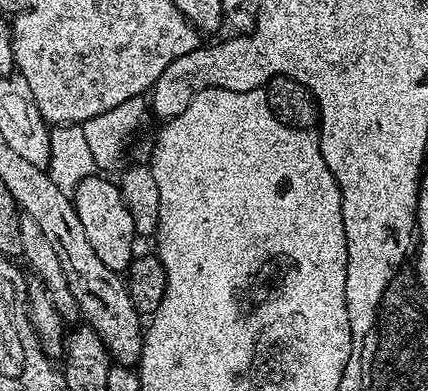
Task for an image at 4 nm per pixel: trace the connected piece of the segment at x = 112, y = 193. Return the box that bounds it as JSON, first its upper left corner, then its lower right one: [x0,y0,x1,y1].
[73,174,137,273]

